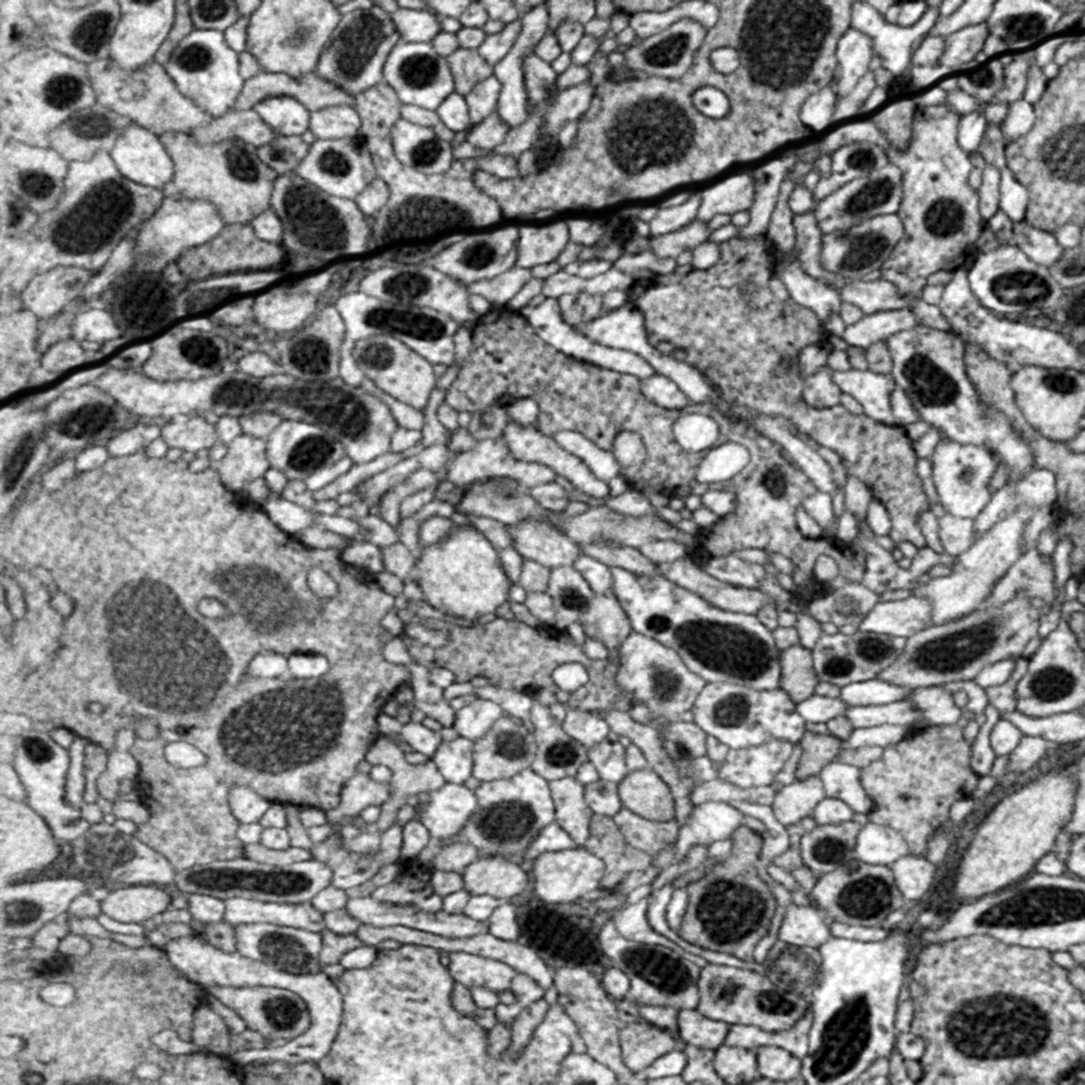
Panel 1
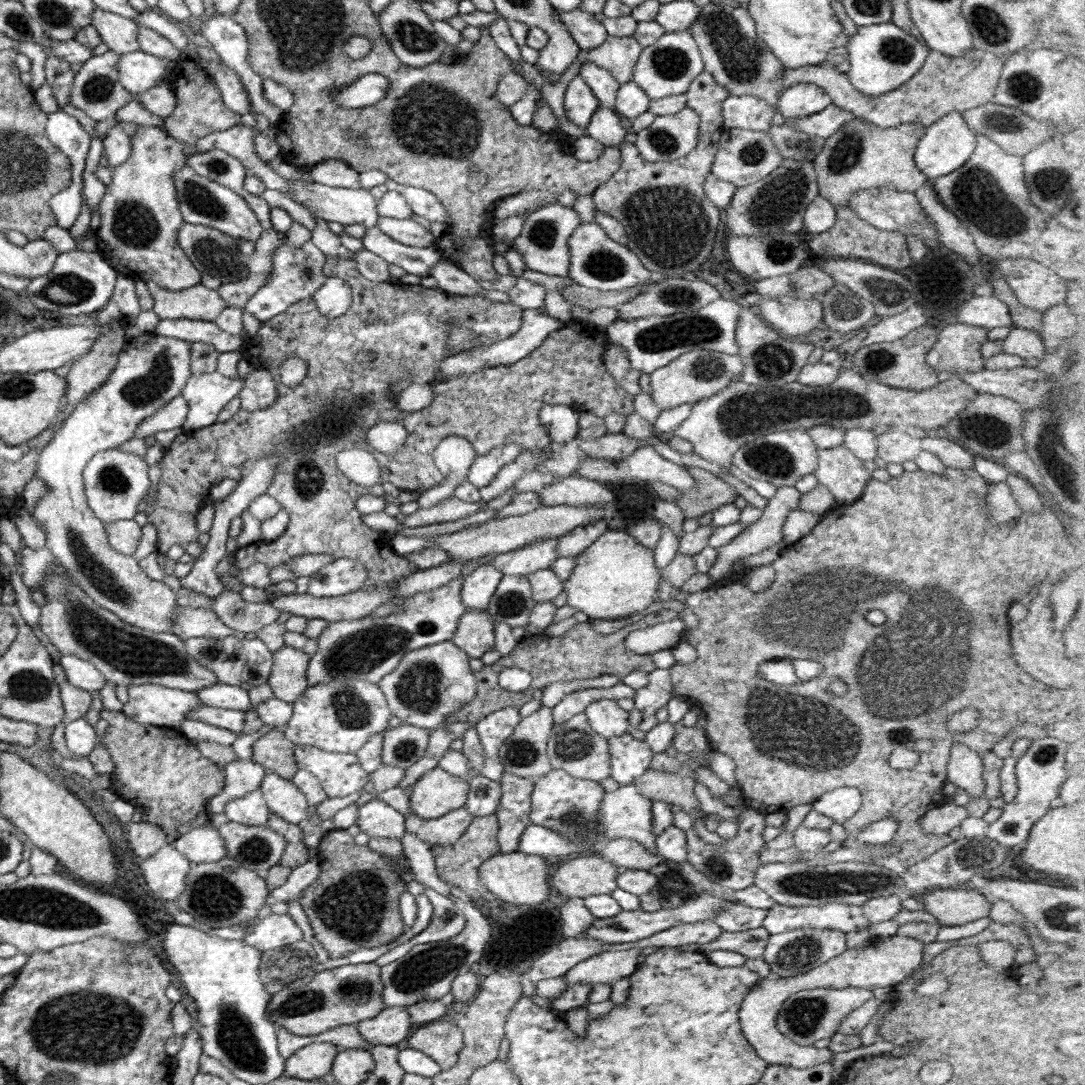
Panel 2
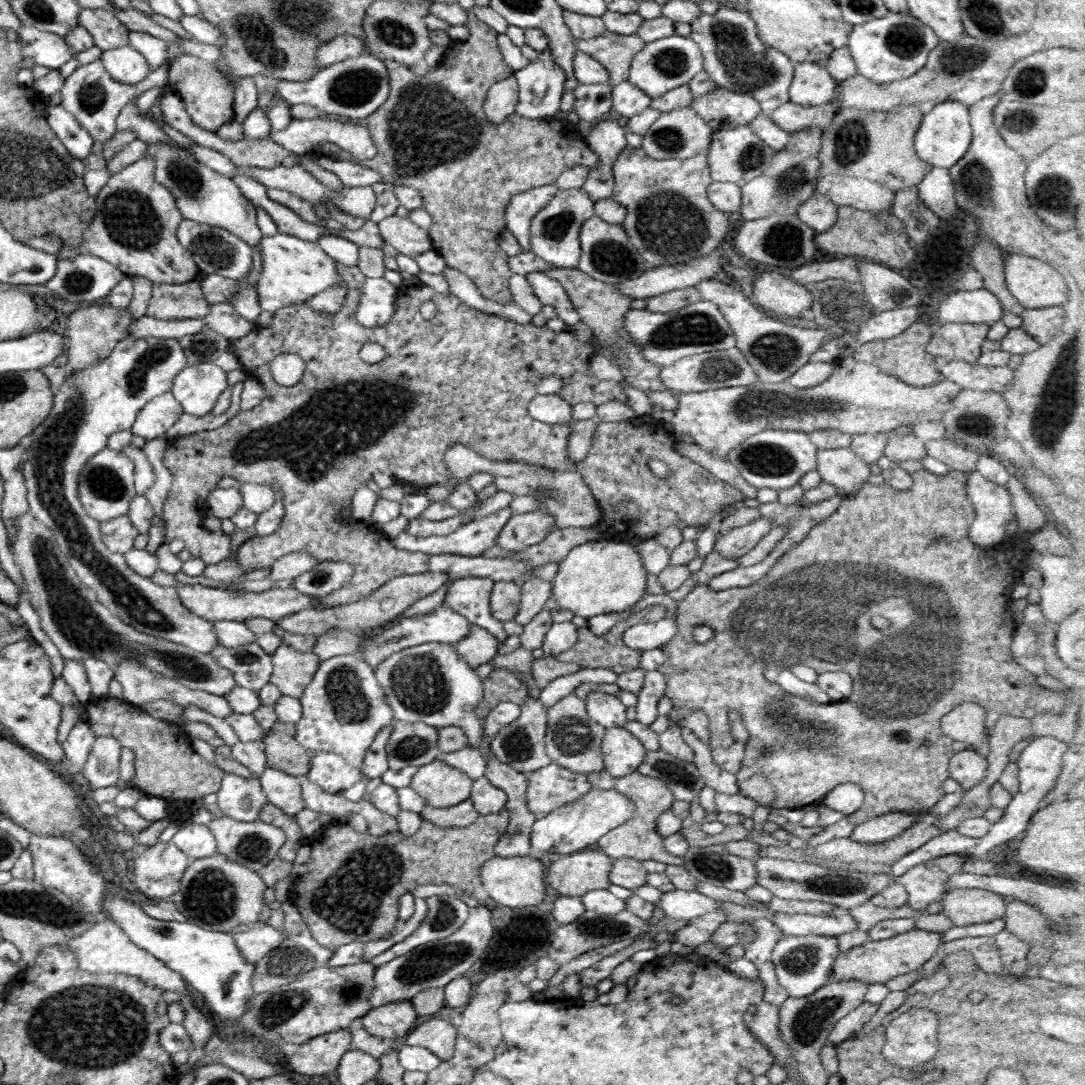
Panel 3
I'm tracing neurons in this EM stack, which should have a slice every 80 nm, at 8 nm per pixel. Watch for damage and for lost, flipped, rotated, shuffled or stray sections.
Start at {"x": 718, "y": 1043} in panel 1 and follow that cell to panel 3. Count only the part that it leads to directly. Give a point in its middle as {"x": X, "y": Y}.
{"x": 394, "y": 1021}

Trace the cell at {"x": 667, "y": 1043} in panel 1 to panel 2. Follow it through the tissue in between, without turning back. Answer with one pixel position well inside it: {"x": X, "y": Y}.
{"x": 442, "y": 1040}

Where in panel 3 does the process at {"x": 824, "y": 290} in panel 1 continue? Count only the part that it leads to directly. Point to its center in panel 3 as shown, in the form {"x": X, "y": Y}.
{"x": 294, "y": 270}

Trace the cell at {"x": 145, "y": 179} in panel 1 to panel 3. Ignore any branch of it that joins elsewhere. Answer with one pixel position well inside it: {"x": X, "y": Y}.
{"x": 946, "y": 135}

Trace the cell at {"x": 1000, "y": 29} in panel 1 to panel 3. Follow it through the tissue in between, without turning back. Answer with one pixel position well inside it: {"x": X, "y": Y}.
{"x": 57, "y": 13}

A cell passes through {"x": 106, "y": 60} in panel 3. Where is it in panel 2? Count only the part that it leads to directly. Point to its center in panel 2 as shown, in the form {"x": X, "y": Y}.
{"x": 139, "y": 72}

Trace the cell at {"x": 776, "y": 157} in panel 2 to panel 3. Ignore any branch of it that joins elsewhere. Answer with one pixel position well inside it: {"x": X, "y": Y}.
{"x": 737, "y": 156}

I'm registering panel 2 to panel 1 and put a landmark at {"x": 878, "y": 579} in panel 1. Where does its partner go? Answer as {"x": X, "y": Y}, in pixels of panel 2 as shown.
{"x": 205, "y": 583}

